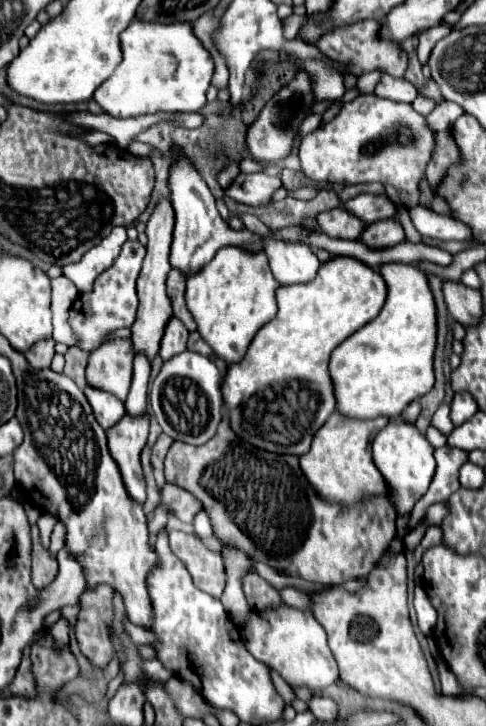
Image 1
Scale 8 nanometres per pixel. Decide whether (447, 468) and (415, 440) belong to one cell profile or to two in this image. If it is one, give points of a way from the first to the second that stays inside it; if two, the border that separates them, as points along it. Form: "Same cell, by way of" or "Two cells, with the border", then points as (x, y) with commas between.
Two cells, with the border (408, 517), (412, 513), (414, 504), (428, 491), (434, 477), (437, 466), (433, 455), (435, 449)

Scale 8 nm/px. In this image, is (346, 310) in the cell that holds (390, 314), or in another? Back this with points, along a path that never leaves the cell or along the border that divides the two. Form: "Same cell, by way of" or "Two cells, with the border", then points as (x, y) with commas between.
Two cells, with the border (346, 338), (354, 334), (362, 326), (365, 326), (371, 319), (374, 319), (375, 315), (379, 314), (379, 311), (385, 304), (387, 296), (386, 287)

